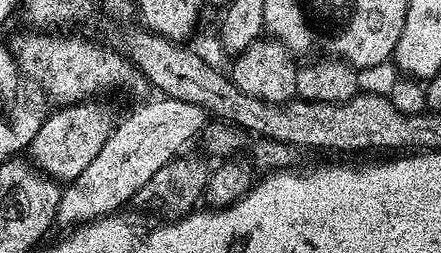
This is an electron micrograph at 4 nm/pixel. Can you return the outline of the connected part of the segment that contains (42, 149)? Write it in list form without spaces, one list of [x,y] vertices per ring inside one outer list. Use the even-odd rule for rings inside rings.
[[[87,100],[84,102],[76,102],[73,104],[61,105],[55,114],[47,113],[42,120],[40,132],[36,132],[36,136],[32,136],[28,147],[29,161],[33,162],[43,174],[57,180],[59,183],[67,184],[78,177],[88,164],[99,155],[100,148],[108,140],[109,136],[115,130],[116,118],[110,115],[110,110],[106,106],[101,106],[101,101]]]

